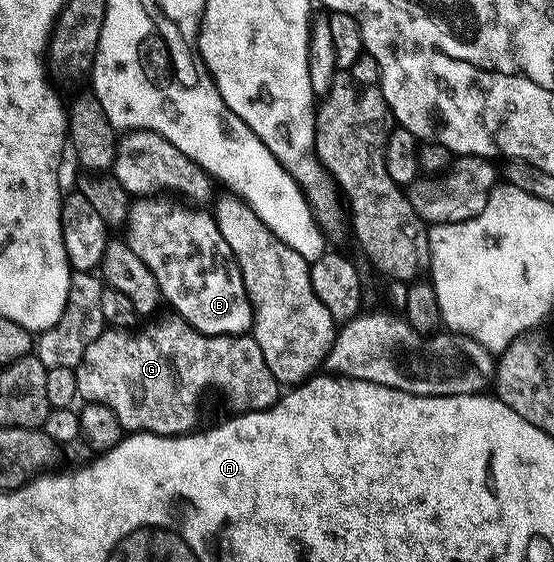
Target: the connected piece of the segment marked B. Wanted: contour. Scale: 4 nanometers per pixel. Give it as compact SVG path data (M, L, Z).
M153 197L132 202L126 243L149 265L164 300L175 306L182 322L206 335L245 335L252 330L251 299L243 282L241 265L221 237L214 218L181 207L170 207Z

